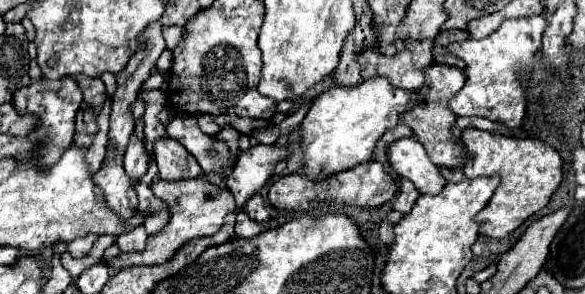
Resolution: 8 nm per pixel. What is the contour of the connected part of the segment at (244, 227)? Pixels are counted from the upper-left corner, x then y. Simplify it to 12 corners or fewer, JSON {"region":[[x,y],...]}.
{"region":[[244,212],[236,216],[236,236],[252,238],[278,226],[276,218],[258,224]]}

